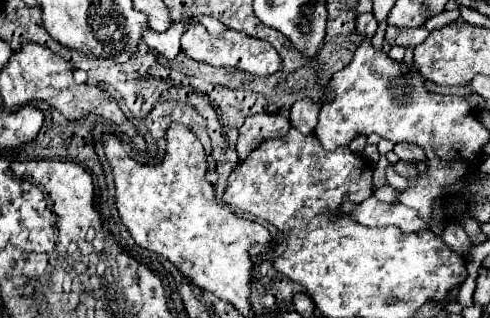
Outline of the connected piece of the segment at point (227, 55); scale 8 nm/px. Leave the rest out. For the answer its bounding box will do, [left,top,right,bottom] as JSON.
[181,17,281,75]

